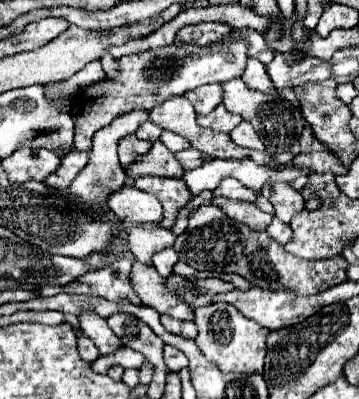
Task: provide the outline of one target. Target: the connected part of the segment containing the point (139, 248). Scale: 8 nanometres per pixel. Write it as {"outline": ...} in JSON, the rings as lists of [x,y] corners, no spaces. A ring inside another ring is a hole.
{"outline":[[[131,227],[127,233],[127,243],[137,261],[151,265],[151,257],[157,251],[171,247],[175,233],[165,227]]]}

